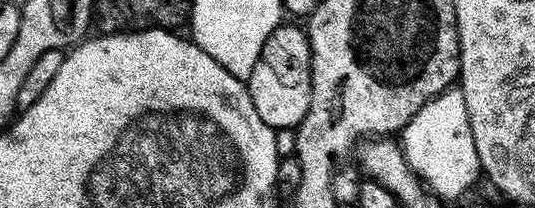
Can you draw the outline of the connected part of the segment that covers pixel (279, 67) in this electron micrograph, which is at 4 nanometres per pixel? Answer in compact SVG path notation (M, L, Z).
M281 23L270 33L247 78L250 99L257 115L275 130L296 128L308 113L311 102L312 51L306 30L302 26L287 24Z

